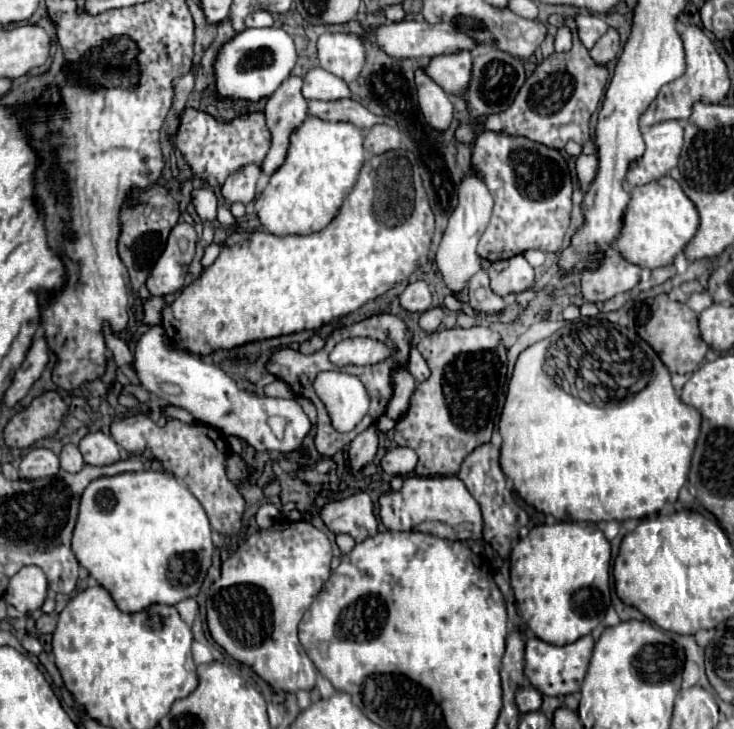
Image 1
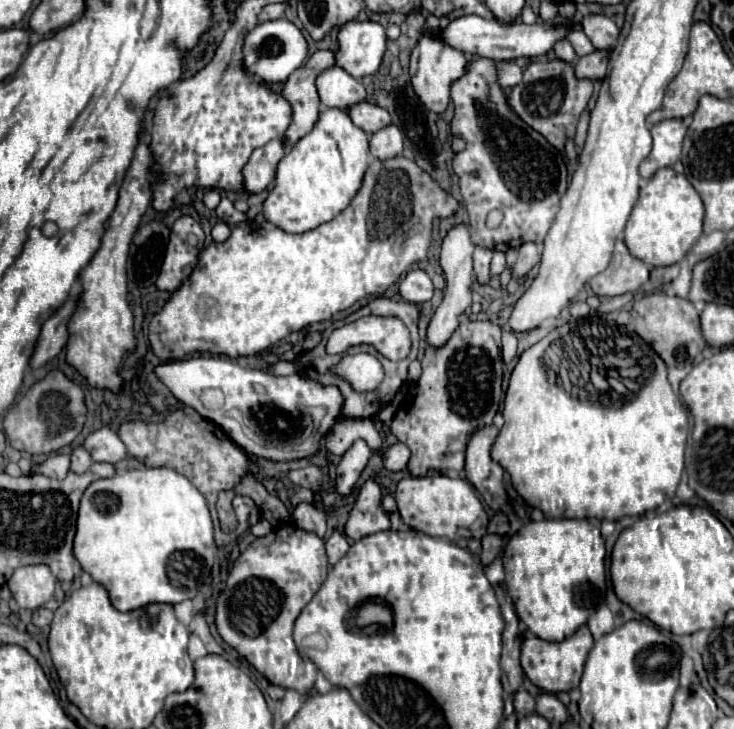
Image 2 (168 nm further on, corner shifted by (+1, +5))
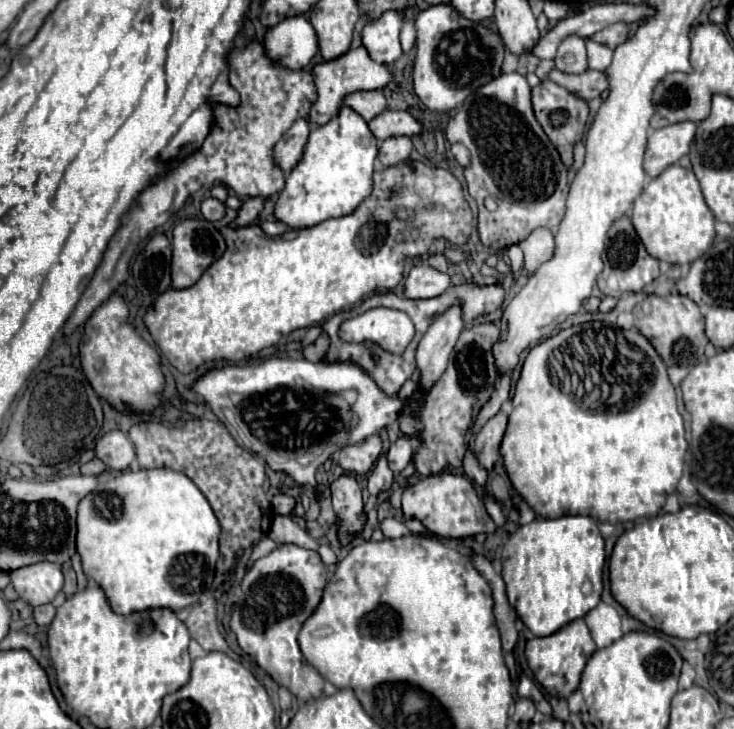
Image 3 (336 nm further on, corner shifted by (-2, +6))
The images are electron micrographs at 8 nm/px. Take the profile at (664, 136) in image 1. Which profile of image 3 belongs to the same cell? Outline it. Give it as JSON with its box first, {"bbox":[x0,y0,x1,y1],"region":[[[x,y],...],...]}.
{"bbox":[643,121,697,177],"region":[[[683,121],[655,129],[647,137],[647,151],[643,169],[649,177],[657,177],[663,169],[677,163],[683,155],[689,153],[689,147],[695,139],[697,125],[693,121]]]}

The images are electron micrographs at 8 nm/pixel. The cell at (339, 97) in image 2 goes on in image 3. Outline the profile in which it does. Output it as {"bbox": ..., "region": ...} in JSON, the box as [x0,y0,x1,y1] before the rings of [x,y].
{"bbox":[347,91,387,121],"region":[[[357,91],[355,95],[347,95],[347,105],[353,107],[365,121],[371,121],[387,109],[387,101],[381,91]]]}

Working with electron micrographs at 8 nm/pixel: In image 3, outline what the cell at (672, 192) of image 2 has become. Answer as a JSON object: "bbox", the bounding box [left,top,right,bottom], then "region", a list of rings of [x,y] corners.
{"bbox":[631,165,715,265],"region":[[[671,165],[659,177],[649,181],[633,203],[631,219],[647,247],[647,253],[673,265],[693,263],[713,245],[715,239],[715,215],[703,199],[695,173],[681,165]]]}

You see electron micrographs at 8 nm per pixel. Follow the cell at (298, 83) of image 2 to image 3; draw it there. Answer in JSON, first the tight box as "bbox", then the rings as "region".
{"bbox":[309,45,393,125],"region":[[[361,45],[357,49],[349,49],[345,55],[341,55],[339,59],[333,59],[333,61],[325,61],[321,65],[317,65],[313,69],[313,75],[315,75],[315,85],[317,85],[317,101],[315,101],[315,107],[311,107],[311,113],[309,113],[309,119],[311,123],[315,125],[325,125],[327,121],[331,121],[337,113],[339,113],[339,107],[341,107],[341,101],[355,93],[355,91],[381,91],[389,85],[389,81],[393,79],[393,71],[389,65],[383,65],[383,63],[375,63],[367,49]]]}

